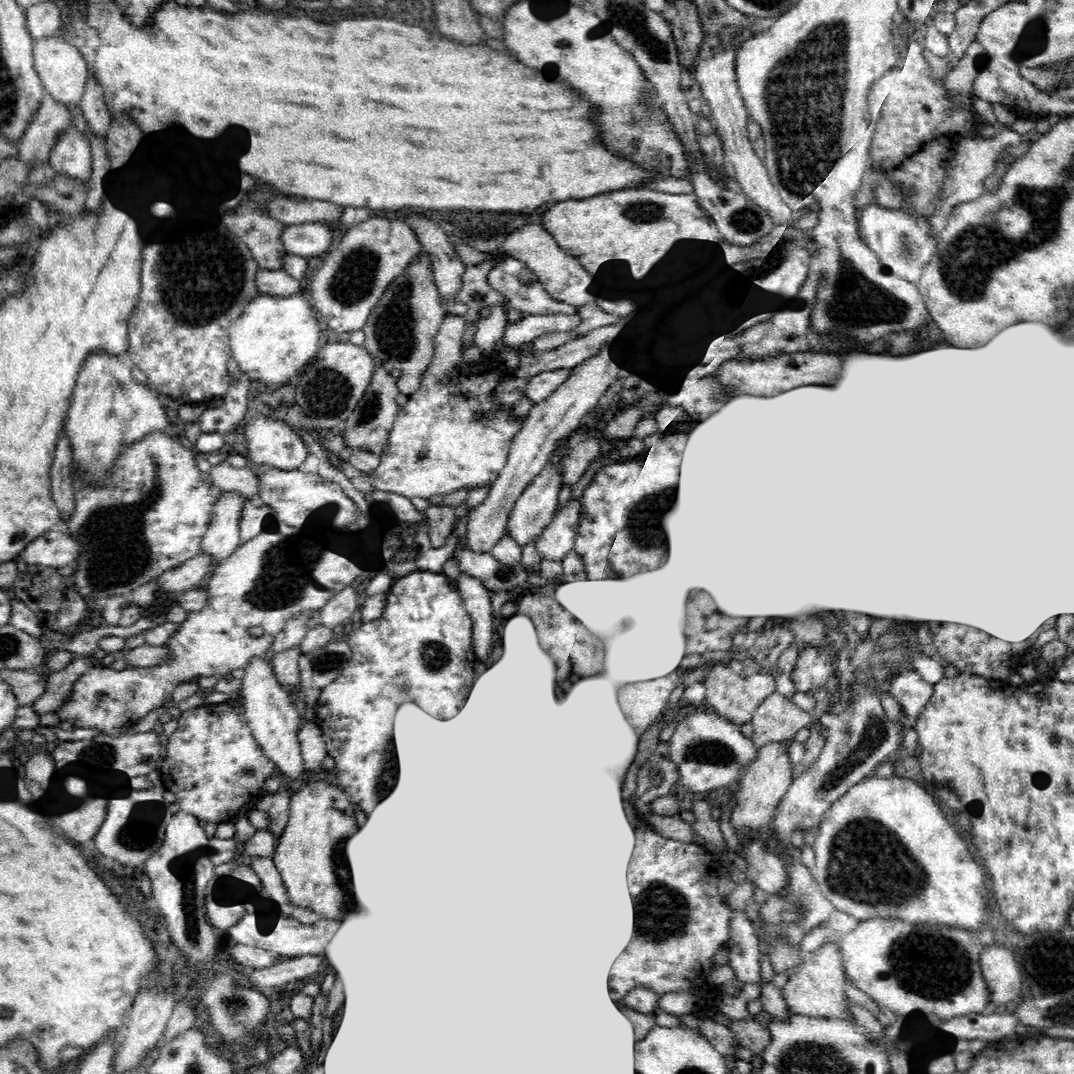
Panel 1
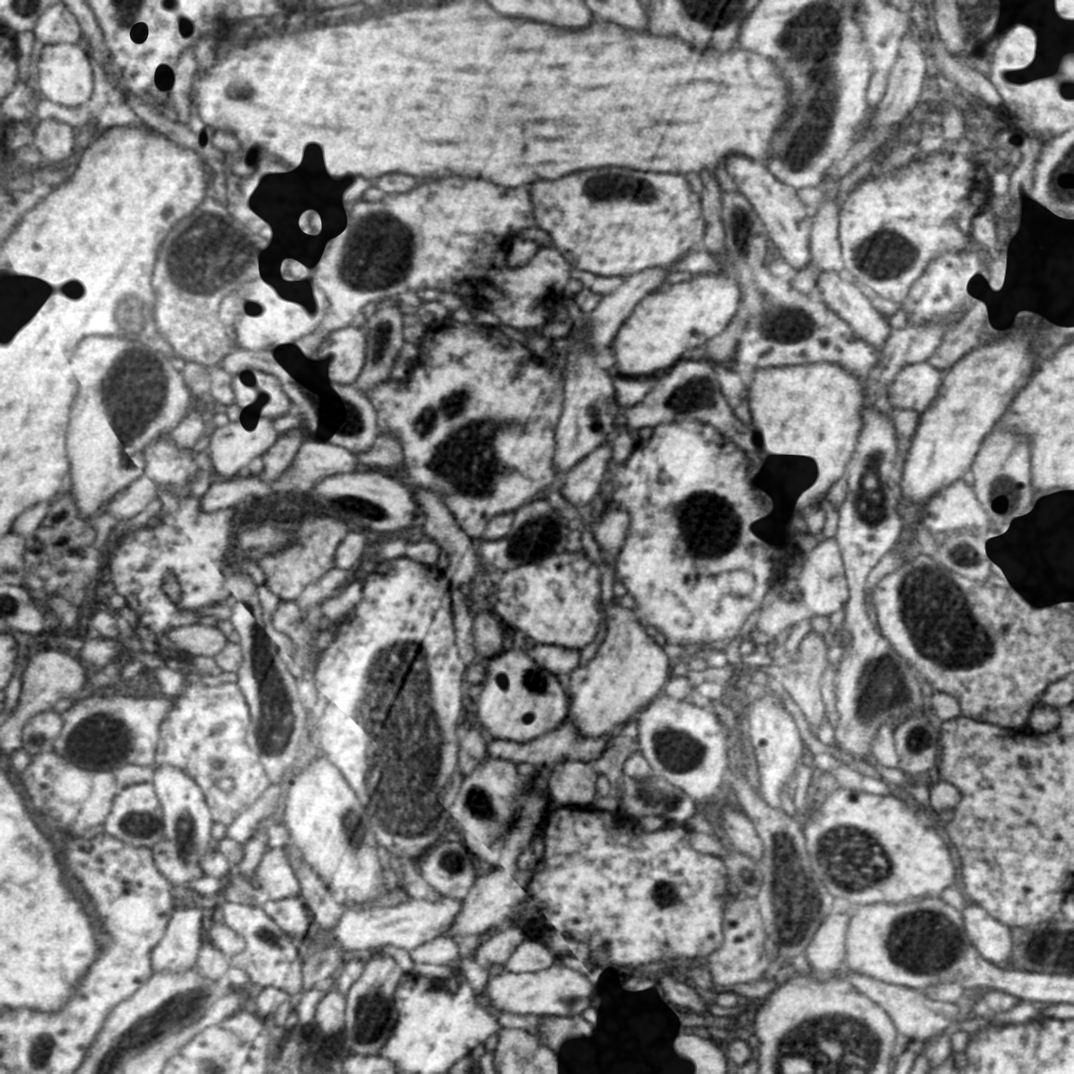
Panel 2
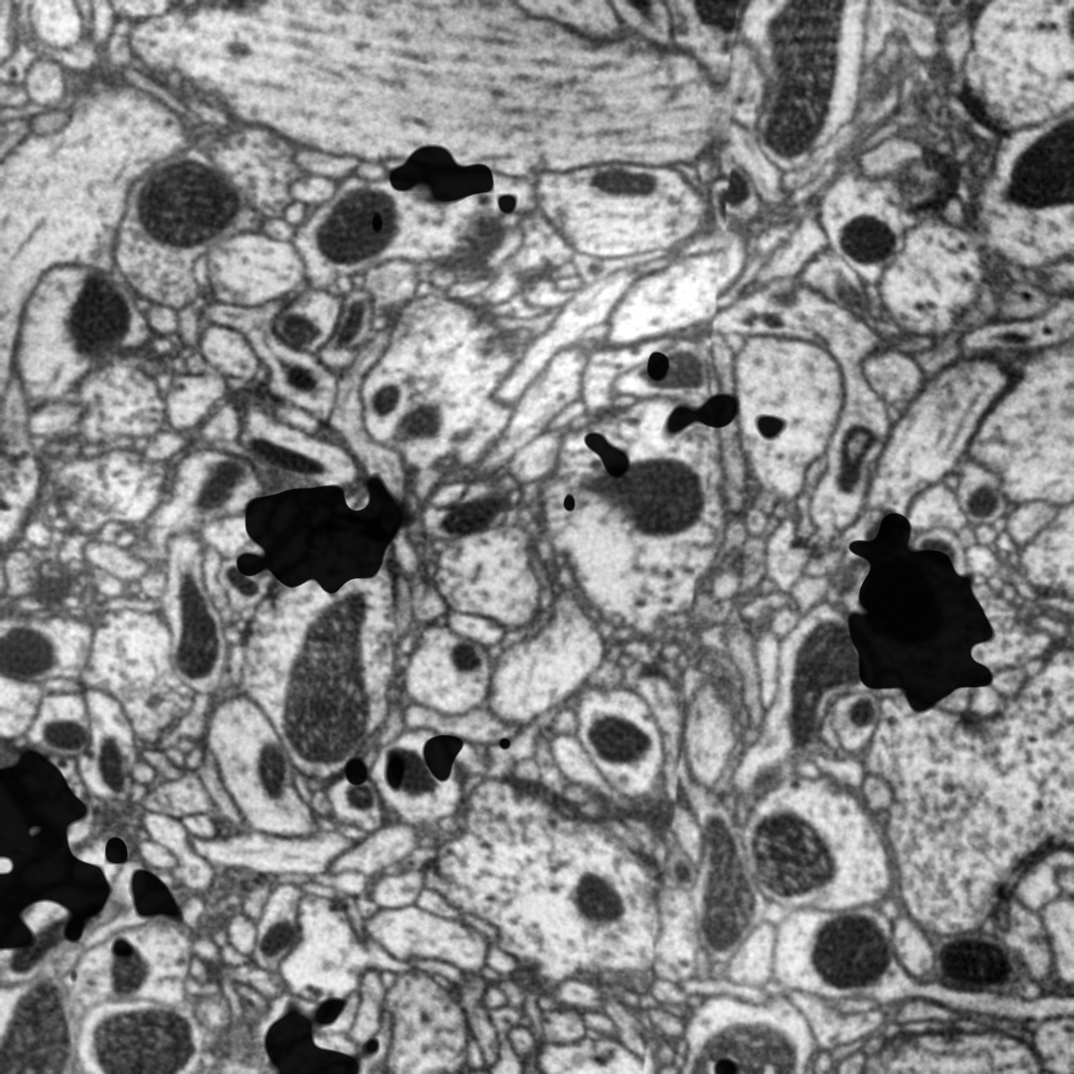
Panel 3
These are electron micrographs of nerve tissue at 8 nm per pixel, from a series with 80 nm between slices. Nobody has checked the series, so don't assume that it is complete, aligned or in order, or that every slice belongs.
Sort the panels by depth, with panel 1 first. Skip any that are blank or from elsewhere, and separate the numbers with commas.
1, 3, 2

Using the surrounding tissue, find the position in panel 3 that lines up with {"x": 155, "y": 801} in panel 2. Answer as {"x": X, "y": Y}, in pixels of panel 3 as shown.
{"x": 81, "y": 714}

